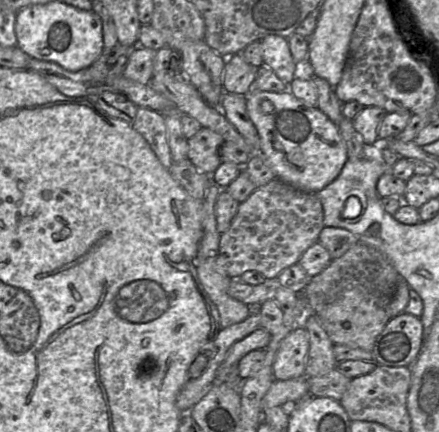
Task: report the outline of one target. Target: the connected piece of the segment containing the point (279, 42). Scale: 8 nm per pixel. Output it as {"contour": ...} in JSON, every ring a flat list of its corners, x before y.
{"contour":[[267,35,261,39,264,64,287,85,294,77,297,64,295,63,288,39,280,35]]}

